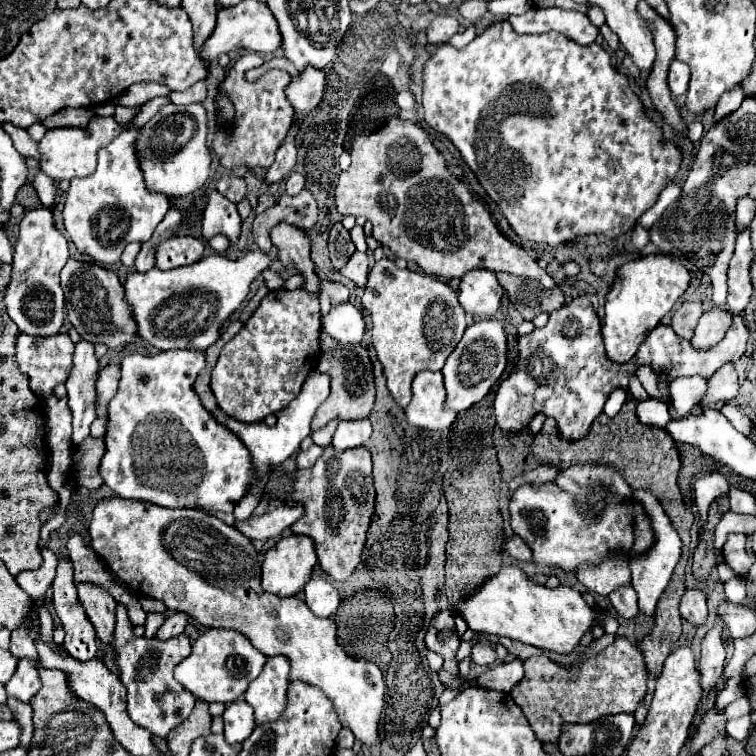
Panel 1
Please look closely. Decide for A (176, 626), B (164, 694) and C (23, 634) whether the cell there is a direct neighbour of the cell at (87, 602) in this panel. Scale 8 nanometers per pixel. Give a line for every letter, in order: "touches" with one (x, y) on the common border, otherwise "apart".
A: apart
B: touches (115, 624)
C: apart

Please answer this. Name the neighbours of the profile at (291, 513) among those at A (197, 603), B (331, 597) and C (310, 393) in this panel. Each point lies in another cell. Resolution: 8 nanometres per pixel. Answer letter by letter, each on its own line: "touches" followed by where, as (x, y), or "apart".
A: touches (242, 533)
B: apart
C: touches (245, 518)

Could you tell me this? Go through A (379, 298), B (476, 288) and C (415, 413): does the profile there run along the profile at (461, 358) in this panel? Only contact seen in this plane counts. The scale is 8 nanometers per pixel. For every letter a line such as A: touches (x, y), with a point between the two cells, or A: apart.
A: touches (454, 348)
B: touches (486, 318)
C: touches (445, 393)

